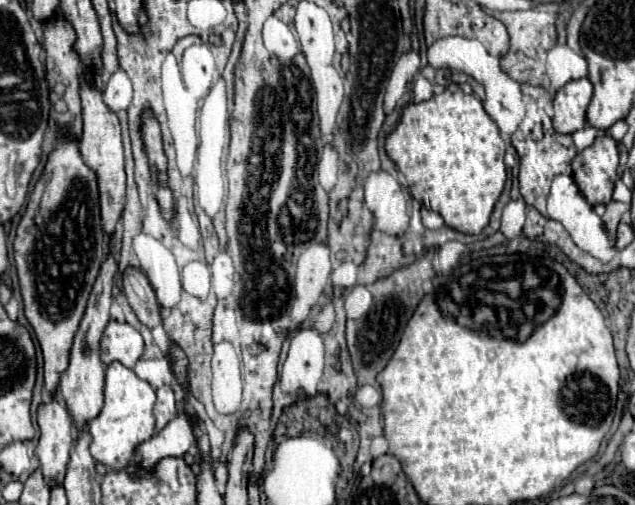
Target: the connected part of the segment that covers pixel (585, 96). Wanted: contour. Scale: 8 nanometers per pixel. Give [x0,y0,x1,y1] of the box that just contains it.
[553,77,593,133]

